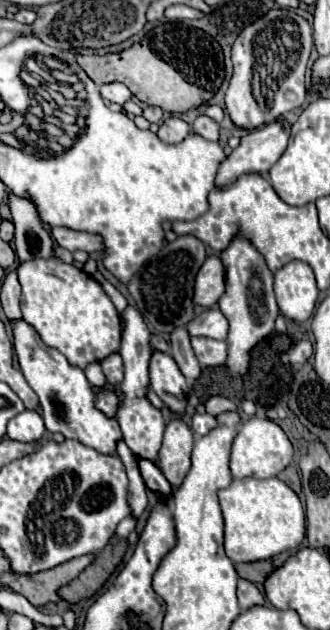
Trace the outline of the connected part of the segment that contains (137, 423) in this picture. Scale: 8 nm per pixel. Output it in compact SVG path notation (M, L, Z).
M132 305L126 307L122 313L124 329L122 329L122 347L120 347L120 357L124 361L124 379L120 383L120 389L124 393L124 405L118 409L116 417L124 435L124 443L130 447L132 455L136 461L148 459L152 463L158 461L158 451L162 445L162 433L164 433L164 419L162 413L146 401L146 391L148 391L148 365L152 359L152 347L150 347L150 331Z

